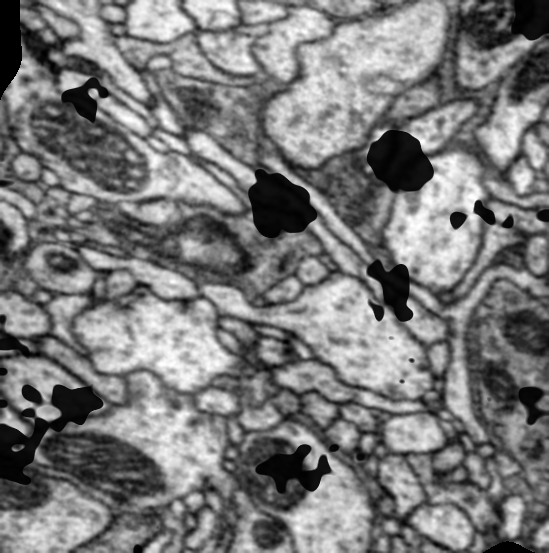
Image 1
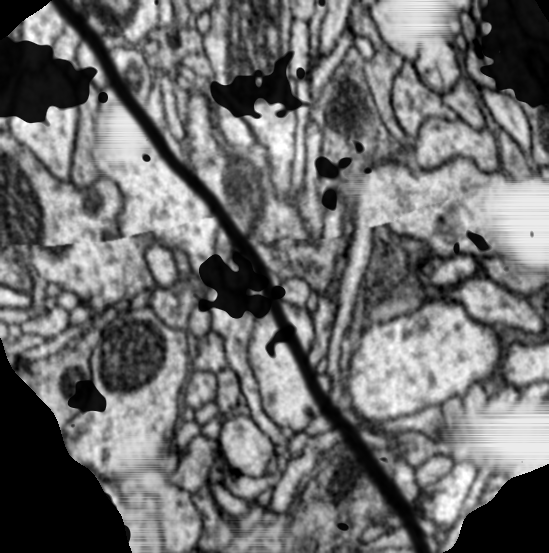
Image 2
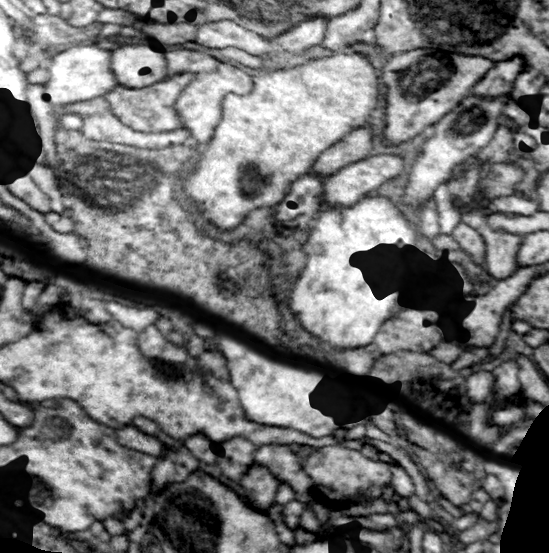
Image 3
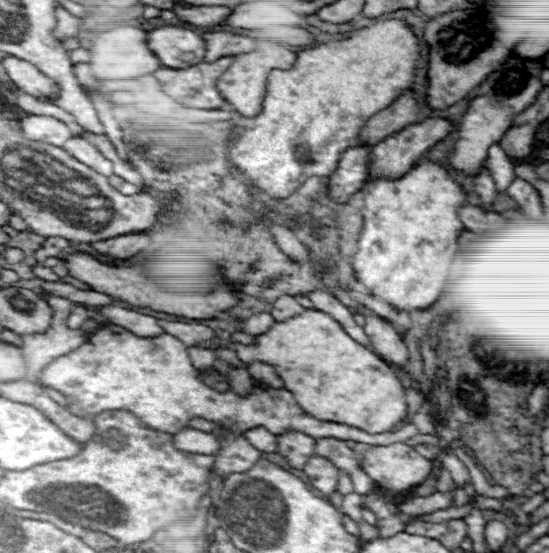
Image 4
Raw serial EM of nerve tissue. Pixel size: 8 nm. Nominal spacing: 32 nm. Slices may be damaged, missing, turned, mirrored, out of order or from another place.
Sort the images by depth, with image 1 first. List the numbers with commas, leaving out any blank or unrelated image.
1, 2, 4, 3

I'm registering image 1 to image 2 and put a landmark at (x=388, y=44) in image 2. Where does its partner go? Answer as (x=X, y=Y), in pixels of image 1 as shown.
(x=170, y=38)

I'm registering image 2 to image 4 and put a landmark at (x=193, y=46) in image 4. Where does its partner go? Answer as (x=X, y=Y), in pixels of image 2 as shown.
(x=448, y=80)

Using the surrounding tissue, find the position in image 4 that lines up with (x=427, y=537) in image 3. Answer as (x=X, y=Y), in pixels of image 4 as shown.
(x=489, y=526)

